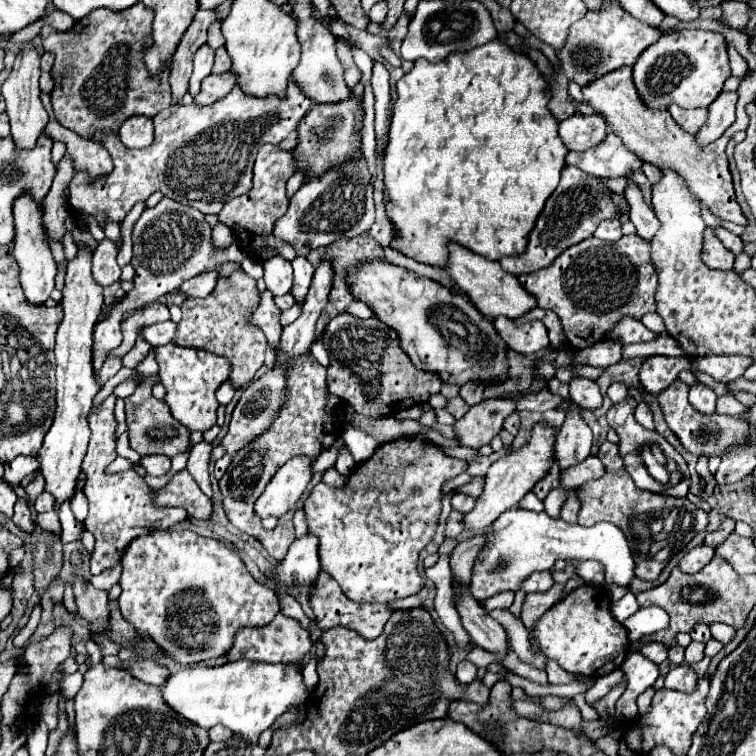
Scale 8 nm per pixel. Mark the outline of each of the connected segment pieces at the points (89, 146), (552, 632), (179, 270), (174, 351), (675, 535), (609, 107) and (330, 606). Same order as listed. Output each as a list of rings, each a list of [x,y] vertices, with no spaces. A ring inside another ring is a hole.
[[[41,93],[41,101],[45,111],[49,113],[49,123],[45,127],[45,133],[53,139],[53,141],[63,141],[67,143],[67,155],[73,157],[75,161],[75,171],[77,169],[87,169],[87,173],[91,173],[91,177],[99,177],[101,173],[111,173],[113,169],[113,161],[111,155],[99,145],[93,143],[89,139],[79,137],[75,131],[65,129],[53,115],[53,107],[51,107],[51,99],[47,93]]]
[[[583,585],[571,591],[537,621],[535,637],[541,651],[557,661],[561,669],[583,677],[597,679],[619,669],[629,651],[629,637],[627,629],[611,615],[609,605],[611,597],[605,587]]]
[[[163,197],[153,209],[145,209],[139,221],[133,227],[133,261],[135,267],[135,289],[123,297],[119,305],[107,311],[105,321],[95,325],[93,333],[93,373],[99,375],[99,369],[103,367],[107,355],[121,345],[121,321],[133,313],[135,309],[157,301],[159,297],[167,295],[169,291],[175,291],[181,287],[183,281],[213,269],[225,261],[241,263],[245,259],[245,253],[239,249],[237,243],[233,243],[229,249],[215,249],[211,245],[211,227],[205,221],[205,215],[199,213],[193,207],[183,207],[181,203]]]
[[[163,345],[155,349],[159,363],[159,379],[165,385],[165,403],[171,409],[171,415],[185,425],[189,431],[207,431],[217,423],[217,399],[215,391],[221,383],[227,381],[231,373],[231,365],[223,357],[215,357],[213,353],[205,353],[203,349],[185,349],[179,345]]]
[[[605,441],[599,447],[597,457],[607,467],[607,473],[601,479],[589,481],[577,489],[577,499],[581,503],[577,523],[583,527],[591,527],[599,521],[609,521],[623,529],[633,559],[635,559],[635,577],[641,581],[655,581],[663,567],[669,563],[673,555],[677,555],[685,543],[689,543],[699,531],[707,527],[707,513],[695,507],[689,499],[675,499],[663,495],[651,495],[635,487],[625,465],[619,457],[619,449],[615,443]]]
[[[623,67],[617,69],[615,73],[607,73],[599,77],[599,81],[593,81],[591,85],[587,85],[587,89],[583,89],[583,95],[585,95],[585,103],[605,117],[605,121],[611,125],[611,131],[615,131],[623,139],[627,149],[635,153],[641,161],[649,161],[657,167],[675,169],[687,181],[691,193],[695,193],[695,197],[699,197],[715,217],[723,221],[747,225],[747,219],[741,213],[739,203],[735,201],[729,163],[725,155],[725,145],[733,135],[731,131],[725,131],[725,135],[719,137],[713,145],[701,147],[693,135],[683,133],[675,125],[675,121],[667,111],[651,109],[643,103],[633,83],[631,67]]]
[[[319,571],[315,583],[309,591],[309,605],[315,613],[315,621],[317,621],[317,627],[321,631],[327,631],[327,629],[337,627],[337,625],[347,625],[349,629],[355,629],[359,635],[363,635],[365,639],[379,637],[379,633],[383,631],[387,619],[395,611],[389,603],[363,603],[363,605],[359,605],[359,603],[347,599],[343,595],[343,591],[339,589],[339,585],[333,581],[333,577],[327,575],[325,571]]]

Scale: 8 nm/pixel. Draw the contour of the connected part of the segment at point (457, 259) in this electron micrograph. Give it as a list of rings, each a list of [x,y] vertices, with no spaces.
[[[449,245],[449,265],[445,271],[471,297],[473,305],[491,319],[497,319],[501,315],[509,319],[519,319],[537,307],[537,299],[521,287],[517,277],[511,277],[507,271],[503,271],[497,261],[487,261],[485,257],[479,257],[477,253],[471,253],[461,245]]]

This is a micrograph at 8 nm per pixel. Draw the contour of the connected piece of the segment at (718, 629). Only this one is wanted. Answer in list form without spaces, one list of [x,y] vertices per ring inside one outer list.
[[[711,623],[711,637],[717,639],[719,643],[727,645],[733,639],[733,635],[735,635],[733,627],[729,627],[725,623]]]

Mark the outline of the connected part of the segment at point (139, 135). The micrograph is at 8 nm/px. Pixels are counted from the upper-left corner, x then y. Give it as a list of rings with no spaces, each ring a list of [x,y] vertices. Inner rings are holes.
[[[143,115],[129,117],[119,129],[119,139],[127,149],[149,147],[153,141],[153,121]]]

